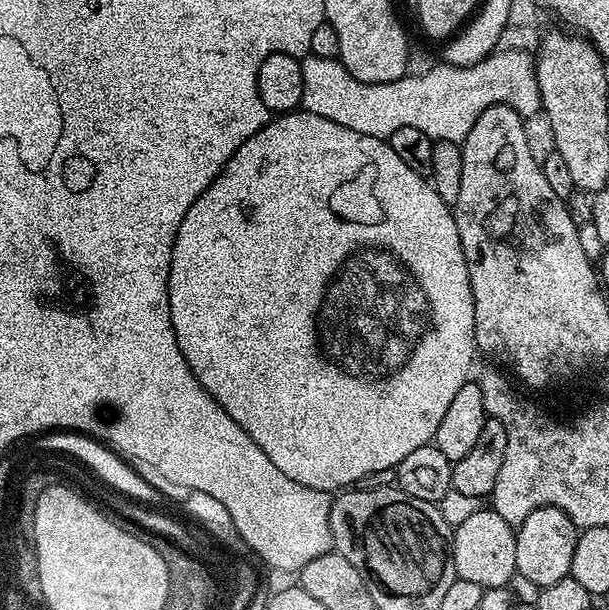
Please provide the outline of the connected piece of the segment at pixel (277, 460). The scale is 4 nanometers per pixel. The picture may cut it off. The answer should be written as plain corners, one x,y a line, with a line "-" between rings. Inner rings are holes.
304,109
279,113
272,117
257,133
253,133
253,137
249,137
249,141
245,141
235,150
233,157
229,157
229,161
220,171
219,176
207,186
205,193
201,193
201,197
197,197
197,201
189,205
189,213
185,213
185,221
181,221
177,229
171,254
169,313
173,321
177,345
189,369
195,374
197,381
201,381
203,388
211,394
213,401
217,401
217,405
221,405
221,409
225,409
225,413
229,413
229,417
233,417
233,421
237,421
237,425
241,425
241,429
245,429
249,437
253,437
253,441
261,445
261,453
265,453
265,457
269,457
269,461
273,461
273,465
277,465
277,469
281,469
281,473
285,473
289,481
297,481
297,485
305,485
309,489
328,493
338,493
350,488
356,485
361,477
368,477
377,470
398,468
399,463
405,461
409,453
413,453
413,449
428,446
434,440
437,425
441,425
441,420
445,417
445,412
449,409
457,389
461,389
461,385
465,385
472,378
471,362
474,361
475,355
477,356
473,289
469,285
469,269
465,265
465,253
461,249
461,237
457,233
452,208
445,201
441,201
441,197
437,197
437,193
424,176
413,173
413,169
409,169
409,165
405,165
405,161
401,161
401,157
393,153
387,139
357,133
357,129
337,125
337,121
329,121
329,117

